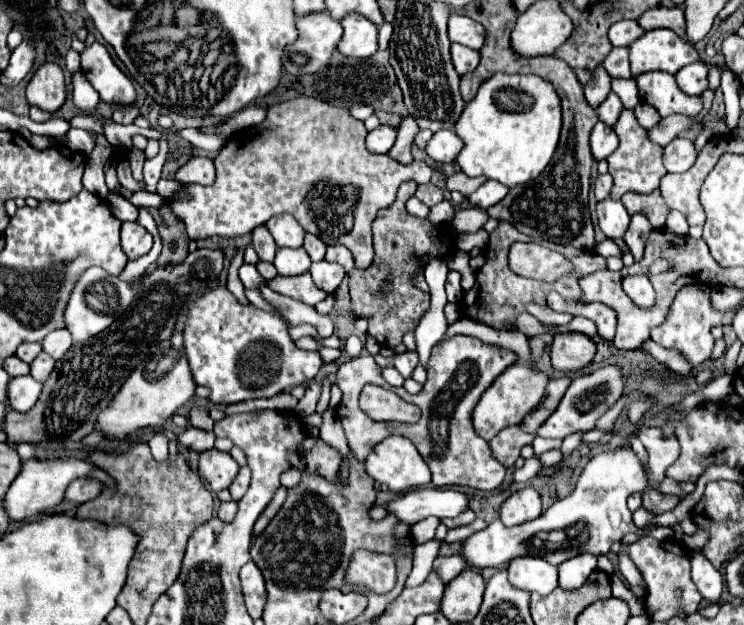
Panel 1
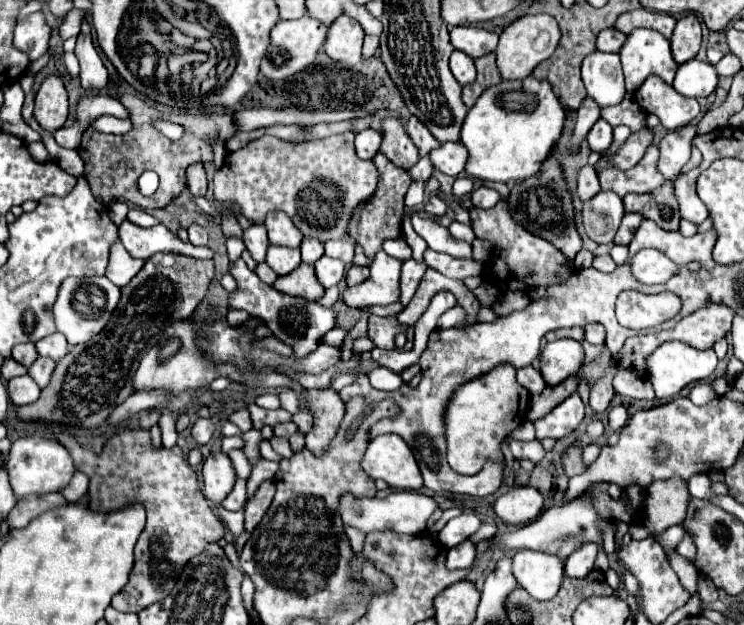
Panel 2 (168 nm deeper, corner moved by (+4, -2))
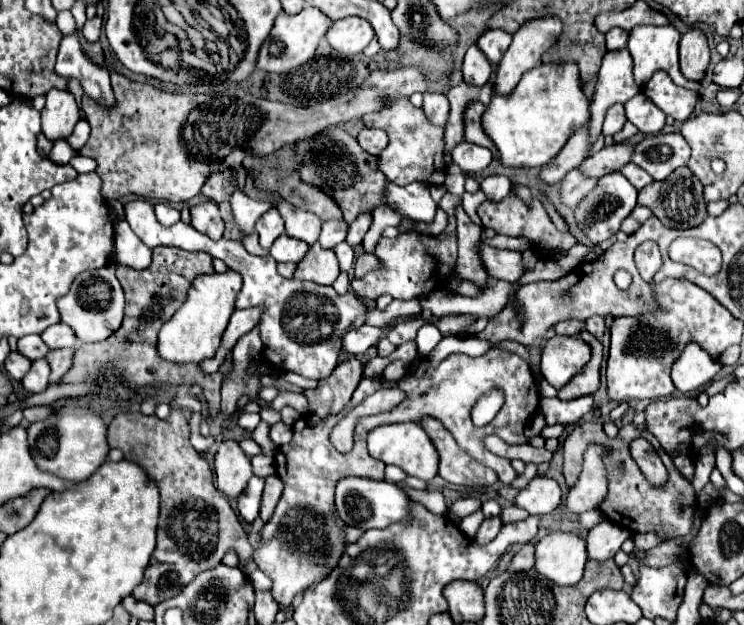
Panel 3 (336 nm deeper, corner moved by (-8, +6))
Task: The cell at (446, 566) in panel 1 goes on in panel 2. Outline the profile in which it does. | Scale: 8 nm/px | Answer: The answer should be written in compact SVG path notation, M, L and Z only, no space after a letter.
M464 541L464 543L460 543L448 551L446 567L448 569L468 569L474 563L474 557L476 557L474 543Z

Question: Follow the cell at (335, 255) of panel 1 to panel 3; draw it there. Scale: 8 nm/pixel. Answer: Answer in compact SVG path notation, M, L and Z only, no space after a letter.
M360 213L352 223L350 223L350 229L348 229L348 235L346 235L346 243L356 247L362 243L366 231L370 229L370 223L372 223L372 213Z

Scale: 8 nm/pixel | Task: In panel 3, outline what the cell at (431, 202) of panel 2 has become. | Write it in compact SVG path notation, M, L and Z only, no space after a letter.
M462 207L456 209L456 233L458 233L458 265L456 265L456 277L460 281L470 281L478 289L484 289L488 285L488 271L482 265L482 259L478 255L480 245L480 227L474 225Z

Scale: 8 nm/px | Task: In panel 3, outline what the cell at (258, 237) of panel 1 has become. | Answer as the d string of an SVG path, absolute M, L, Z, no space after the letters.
M270 209L258 219L256 231L260 235L260 245L264 249L270 249L270 245L284 233L284 221L282 221L278 209Z

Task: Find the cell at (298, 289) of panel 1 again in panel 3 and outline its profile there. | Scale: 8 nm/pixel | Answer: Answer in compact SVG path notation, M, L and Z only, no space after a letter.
M314 243L304 259L298 263L294 273L296 279L312 281L318 285L332 285L340 273L338 259L332 249L322 249L320 243Z

